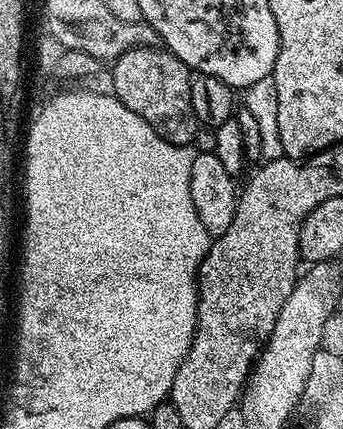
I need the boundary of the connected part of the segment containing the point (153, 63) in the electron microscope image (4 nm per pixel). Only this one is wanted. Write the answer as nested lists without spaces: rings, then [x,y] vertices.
[[[136,46],[111,63],[111,93],[130,108],[138,112],[150,128],[154,128],[166,140],[179,146],[187,146],[195,140],[198,123],[194,116],[194,104],[190,104],[190,84],[194,74],[188,65],[166,48],[155,46]]]

